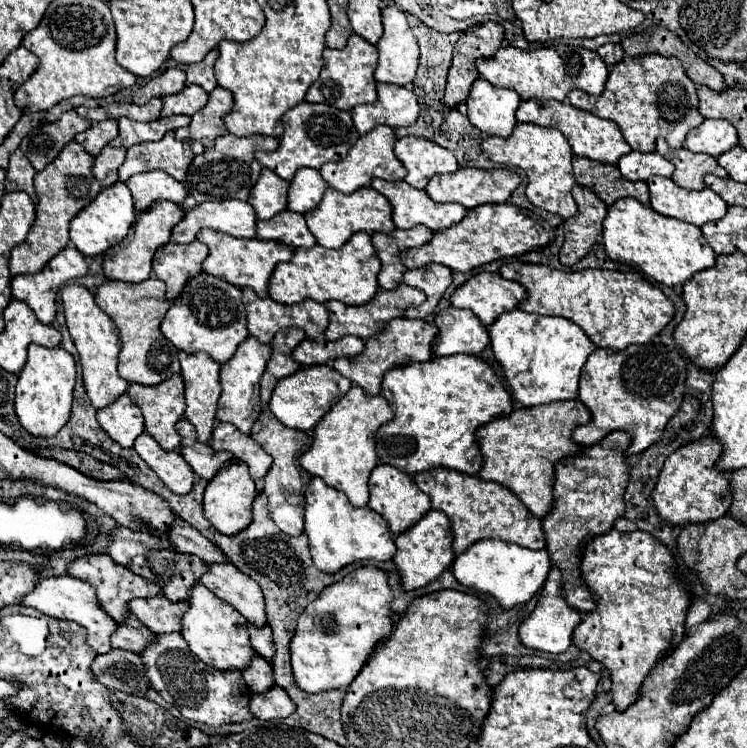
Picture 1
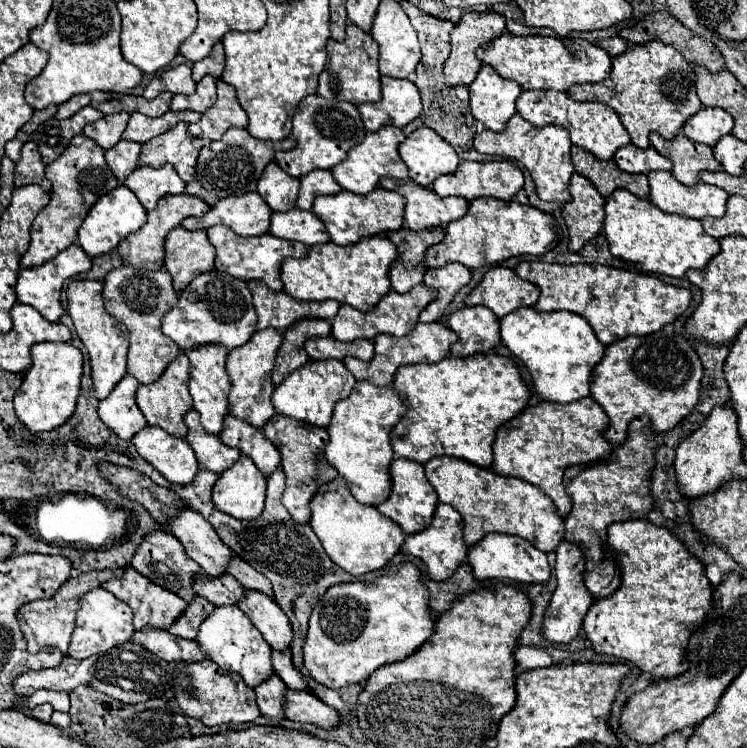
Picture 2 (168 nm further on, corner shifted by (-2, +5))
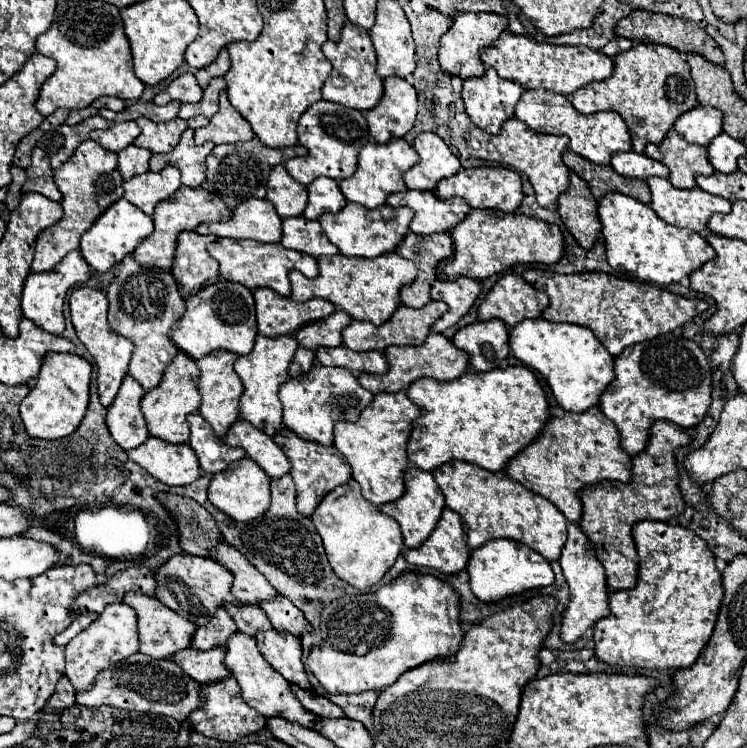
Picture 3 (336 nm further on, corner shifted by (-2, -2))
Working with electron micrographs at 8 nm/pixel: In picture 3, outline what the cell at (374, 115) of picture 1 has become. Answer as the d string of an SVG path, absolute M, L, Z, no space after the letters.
M400 77L384 79L384 95L380 103L366 113L370 135L378 143L388 143L394 137L404 137L414 127L416 113L416 89Z

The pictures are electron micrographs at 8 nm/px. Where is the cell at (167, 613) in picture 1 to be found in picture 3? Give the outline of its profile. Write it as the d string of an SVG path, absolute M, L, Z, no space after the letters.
M220 609L216 611L216 615L212 617L212 621L204 627L196 629L196 635L192 637L192 649L212 649L218 645L224 645L226 639L236 631L236 625L232 621L232 617Z

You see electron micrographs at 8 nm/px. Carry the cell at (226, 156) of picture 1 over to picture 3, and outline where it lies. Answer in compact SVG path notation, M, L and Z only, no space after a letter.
M256 137L252 141L240 141L234 145L216 145L206 159L206 187L218 195L234 197L236 201L264 197L270 169L298 155L306 155L306 147L294 145L290 149L270 149L262 145Z

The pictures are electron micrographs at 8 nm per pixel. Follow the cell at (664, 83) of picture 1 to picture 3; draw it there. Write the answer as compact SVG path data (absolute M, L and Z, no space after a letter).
M640 43L614 57L614 73L606 81L594 81L572 95L578 113L616 111L632 133L636 153L644 153L646 143L662 143L676 119L698 105L690 67L680 51L668 45Z

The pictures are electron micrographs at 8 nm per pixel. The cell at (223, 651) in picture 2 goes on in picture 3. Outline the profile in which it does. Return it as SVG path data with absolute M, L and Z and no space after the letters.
M236 631L228 643L226 643L226 669L236 677L240 689L242 689L242 699L254 707L260 715L264 717L274 717L280 715L288 721L300 723L302 727L310 727L312 729L312 713L306 711L298 699L294 697L294 693L288 687L288 681L270 665L266 663L264 655L260 655L260 649L256 647L256 639L250 635L240 635L240 631Z

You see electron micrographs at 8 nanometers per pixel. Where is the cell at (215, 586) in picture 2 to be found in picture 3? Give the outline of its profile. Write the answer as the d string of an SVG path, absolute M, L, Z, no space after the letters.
M228 603L228 607L224 607L224 609L238 625L238 631L242 631L246 635L256 635L256 631L264 631L264 629L272 627L260 607L248 607L248 603L244 603L244 605L230 605Z

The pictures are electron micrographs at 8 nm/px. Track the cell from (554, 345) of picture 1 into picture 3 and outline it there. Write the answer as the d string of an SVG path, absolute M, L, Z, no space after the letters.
M542 317L526 319L510 329L508 341L512 355L546 379L556 403L564 411L582 413L598 405L600 391L614 379L614 357L598 343L588 327L552 323Z

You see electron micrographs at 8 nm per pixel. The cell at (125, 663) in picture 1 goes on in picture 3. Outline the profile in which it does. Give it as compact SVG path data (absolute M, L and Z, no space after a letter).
M136 653L124 659L124 663L114 663L96 677L96 683L88 691L76 693L76 703L86 707L110 705L124 711L152 711L184 721L196 707L200 707L198 683L182 673L178 665L168 659L152 659L150 655Z

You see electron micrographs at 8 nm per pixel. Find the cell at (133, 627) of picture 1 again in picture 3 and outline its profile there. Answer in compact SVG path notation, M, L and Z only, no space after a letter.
M214 647L208 651L184 649L172 655L170 661L180 665L182 671L198 683L214 683L230 675L230 671L224 667L224 653L224 647Z

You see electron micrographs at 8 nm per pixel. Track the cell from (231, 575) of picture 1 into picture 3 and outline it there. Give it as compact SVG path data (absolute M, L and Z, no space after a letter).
M260 631L260 635L256 635L260 653L264 655L264 659L290 683L300 683L300 687L308 689L308 677L304 673L304 665L300 661L302 657L302 647L300 647L300 639L296 639L296 635L288 635L288 631Z

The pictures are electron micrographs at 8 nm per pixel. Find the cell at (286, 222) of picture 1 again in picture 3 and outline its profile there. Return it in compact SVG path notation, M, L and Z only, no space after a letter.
M290 217L282 221L282 241L284 247L320 257L320 255L336 255L338 247L328 241L318 221L310 221L306 217Z

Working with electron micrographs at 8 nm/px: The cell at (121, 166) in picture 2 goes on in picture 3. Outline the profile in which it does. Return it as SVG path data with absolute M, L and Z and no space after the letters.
M128 145L118 153L118 169L124 177L124 181L132 179L134 175L140 175L148 171L148 159L152 157L152 151L140 149L136 145Z

